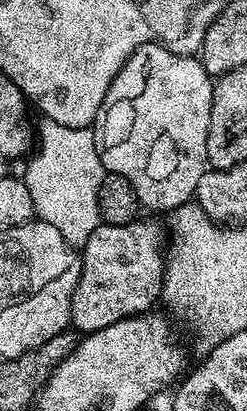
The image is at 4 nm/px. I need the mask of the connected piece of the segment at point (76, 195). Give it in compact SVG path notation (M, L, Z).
M45 120L39 123L36 126L36 149L29 155L24 173L28 192L32 192L34 213L41 221L52 224L52 228L64 236L68 246L81 248L102 222L98 193L104 171L94 131L90 128L64 128L64 124Z

